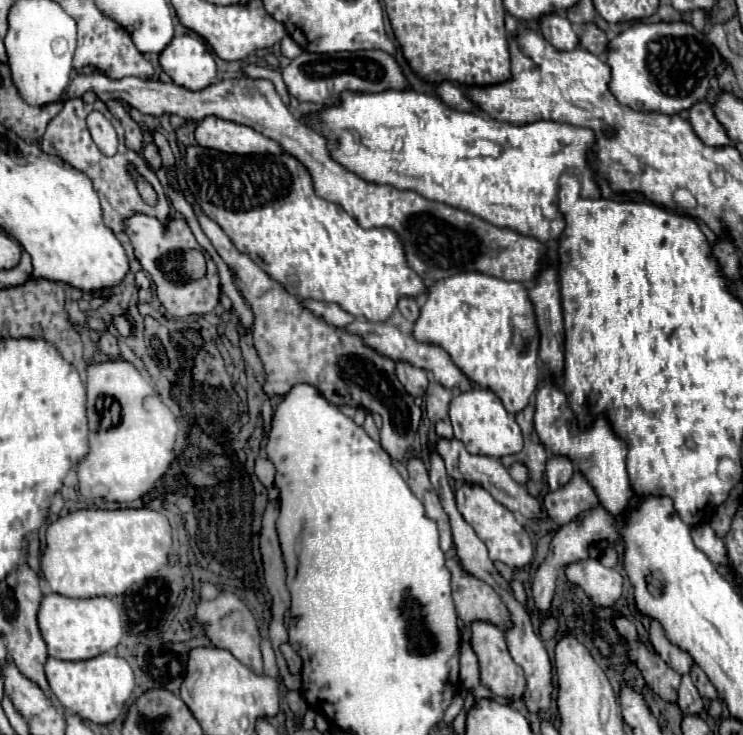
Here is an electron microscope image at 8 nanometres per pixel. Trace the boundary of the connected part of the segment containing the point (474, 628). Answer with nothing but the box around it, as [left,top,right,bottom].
[471,622,525,698]

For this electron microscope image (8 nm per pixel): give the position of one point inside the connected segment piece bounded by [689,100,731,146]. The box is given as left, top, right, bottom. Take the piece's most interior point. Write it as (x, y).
(709, 131)

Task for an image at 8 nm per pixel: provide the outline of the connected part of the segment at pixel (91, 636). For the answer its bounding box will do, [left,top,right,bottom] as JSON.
[37,592,123,662]

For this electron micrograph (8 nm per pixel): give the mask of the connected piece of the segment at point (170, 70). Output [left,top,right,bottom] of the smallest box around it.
[159,36,215,90]

